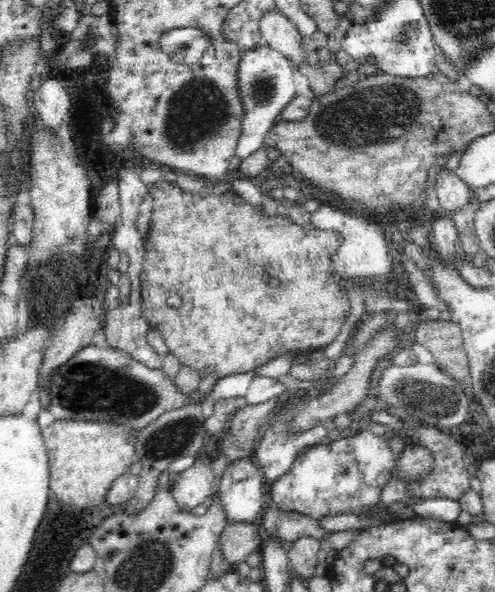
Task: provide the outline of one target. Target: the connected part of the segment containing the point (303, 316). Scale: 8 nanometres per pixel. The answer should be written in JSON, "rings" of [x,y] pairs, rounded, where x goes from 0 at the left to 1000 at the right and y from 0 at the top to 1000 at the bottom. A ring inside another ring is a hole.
{"rings":[[[323,302],[311,311],[297,313],[299,329],[309,334],[309,361],[305,361],[305,389],[293,407],[293,432],[285,461],[287,532],[303,547],[303,554],[317,554],[327,561],[333,579],[341,586],[341,596],[358,601],[362,613],[382,618],[408,639],[434,632],[440,642],[475,632],[513,628],[515,622],[533,618],[539,611],[564,601],[584,600],[588,605],[616,601],[640,591],[657,590],[681,571],[701,530],[705,530],[705,500],[701,490],[693,490],[685,465],[673,456],[671,434],[689,412],[687,395],[677,390],[648,389],[632,380],[604,380],[592,377],[582,367],[560,360],[543,363],[531,356],[531,350],[511,350],[475,323],[455,323],[451,328],[422,328],[420,324],[378,326],[368,323],[356,309]],[[352,492],[366,498],[370,514],[366,520],[349,522],[337,515],[337,500]]]}

